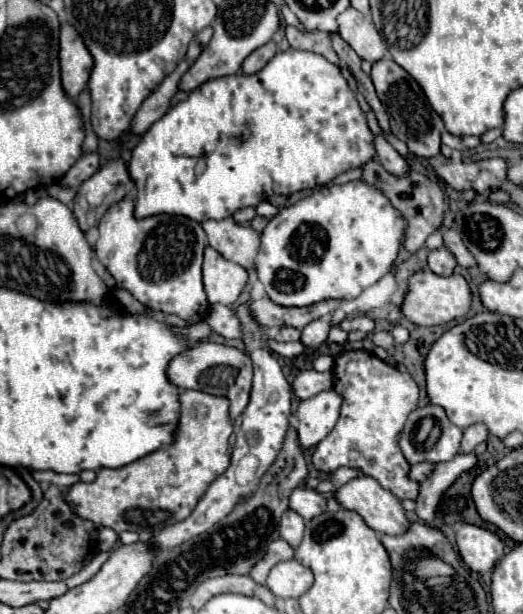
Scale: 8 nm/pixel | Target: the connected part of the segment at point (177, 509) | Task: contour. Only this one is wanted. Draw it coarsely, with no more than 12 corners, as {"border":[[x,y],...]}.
{"border":[[182,390],[174,440],[64,498],[158,534],[228,468],[228,400]]}

